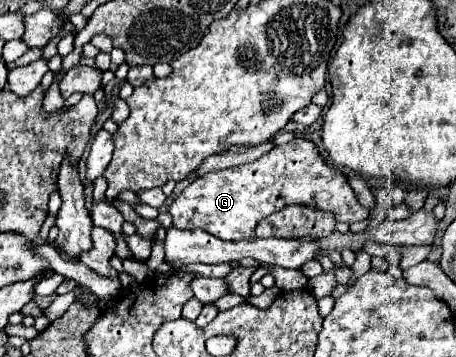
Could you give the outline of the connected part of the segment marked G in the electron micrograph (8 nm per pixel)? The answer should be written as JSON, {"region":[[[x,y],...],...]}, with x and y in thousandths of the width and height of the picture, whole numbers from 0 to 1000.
{"region":[[[667,387],[601,409],[557,454],[456,482],[412,515],[377,566],[373,599],[395,644],[452,644],[482,672],[561,672],[566,616],[614,594],[632,571],[671,571],[737,599],[741,622],[789,622],[807,611],[807,588],[781,560],[776,532],[746,476],[719,471],[697,415]]]}

